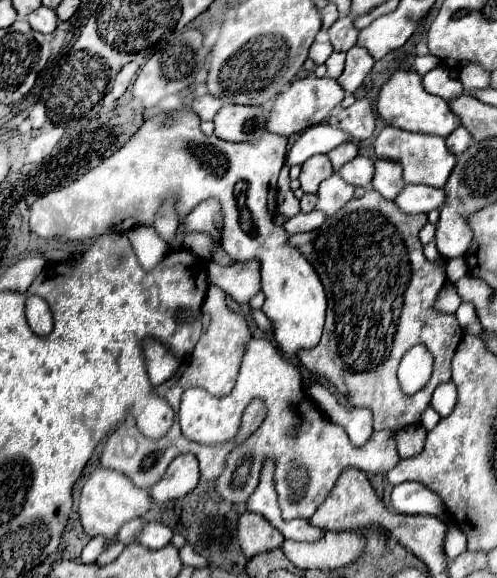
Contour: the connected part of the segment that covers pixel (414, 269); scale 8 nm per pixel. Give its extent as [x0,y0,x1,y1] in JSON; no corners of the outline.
[289,189,461,433]

